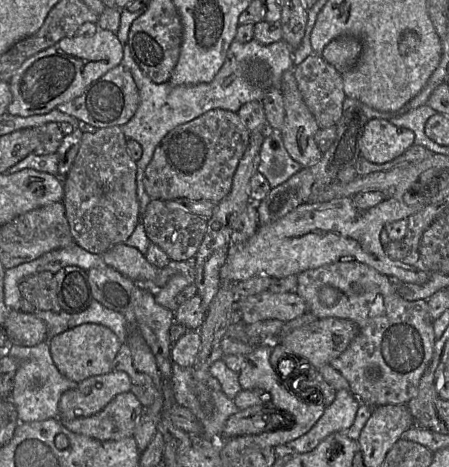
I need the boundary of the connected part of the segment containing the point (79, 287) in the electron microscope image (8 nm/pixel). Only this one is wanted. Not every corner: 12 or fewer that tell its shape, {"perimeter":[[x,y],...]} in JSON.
{"perimeter":[[87,272],[55,274],[62,311],[79,313],[93,300]]}

